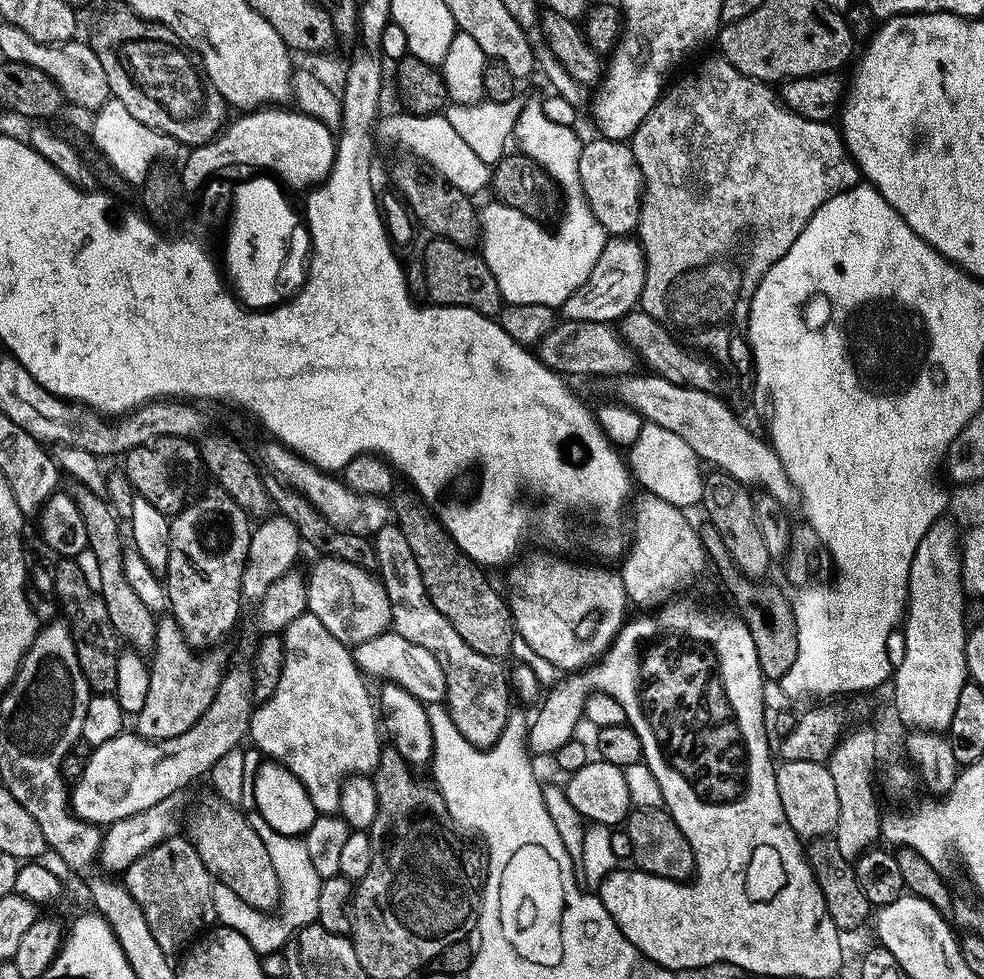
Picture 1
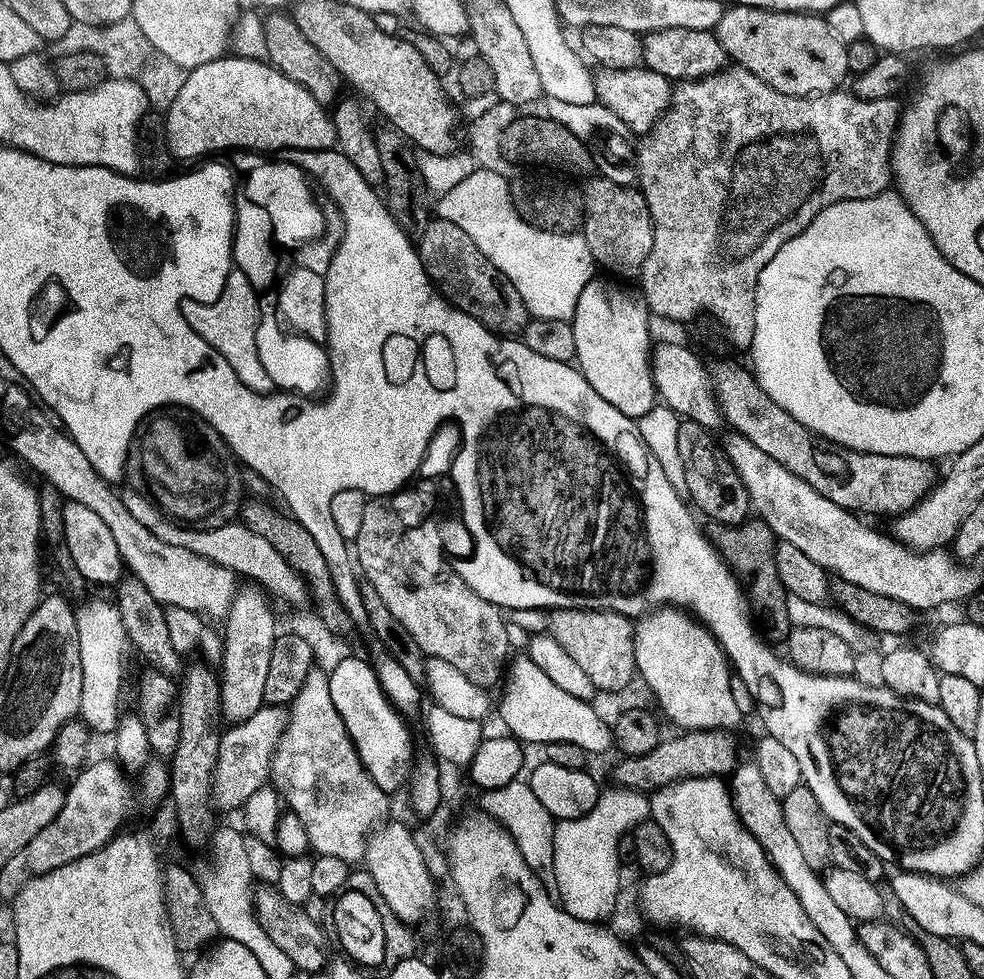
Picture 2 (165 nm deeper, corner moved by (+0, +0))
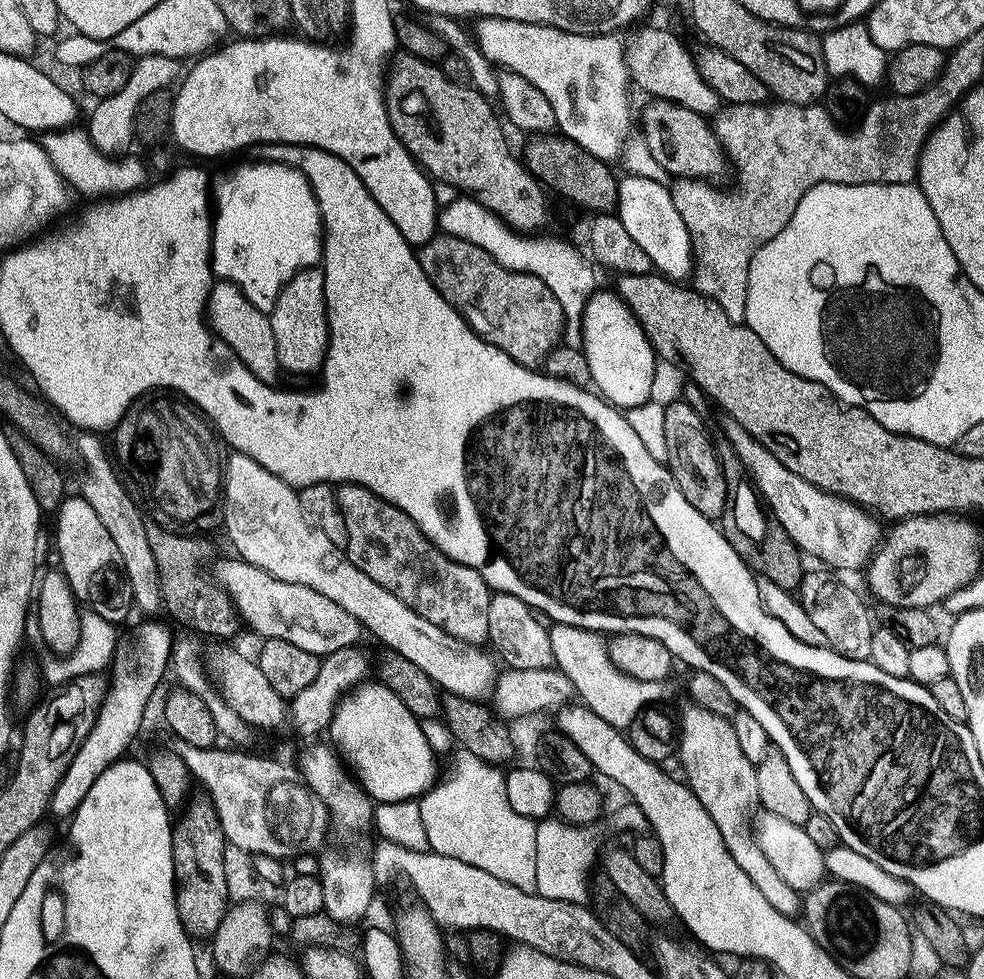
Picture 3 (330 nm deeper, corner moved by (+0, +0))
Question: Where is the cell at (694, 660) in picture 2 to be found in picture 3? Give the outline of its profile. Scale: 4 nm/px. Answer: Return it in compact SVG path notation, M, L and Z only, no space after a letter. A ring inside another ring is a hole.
M688 706L684 716L682 712L678 720L678 760L679 756L684 767L683 779L698 802L702 802L706 814L714 818L714 826L718 826L718 834L722 834L722 842L726 842L730 858L742 866L742 874L758 886L762 898L766 898L774 910L784 916L799 917L802 912L801 893L795 892L787 882L782 882L778 870L770 866L770 858L762 854L756 840L753 821L752 824L748 821L752 816L752 807L755 809L760 802L756 765L742 754L731 719L710 710Z

